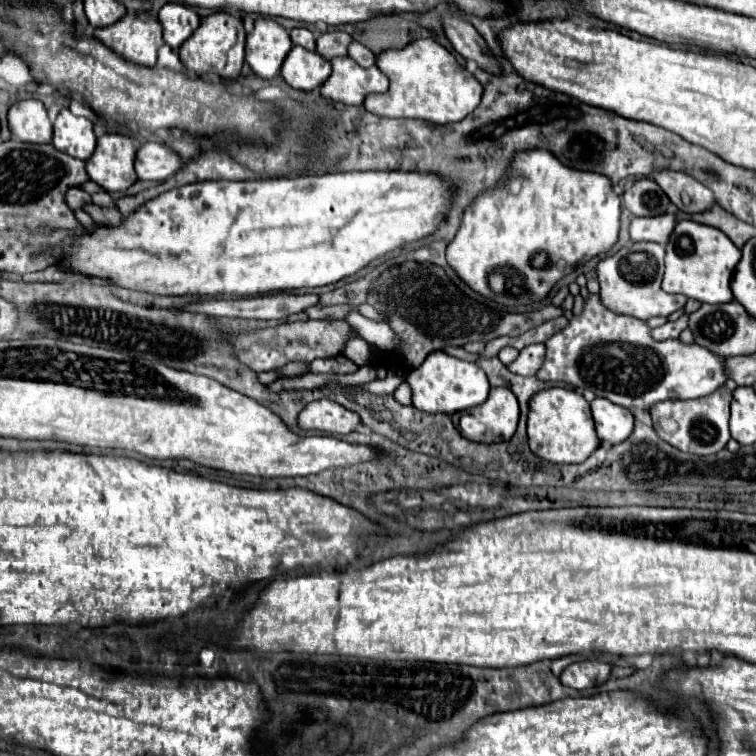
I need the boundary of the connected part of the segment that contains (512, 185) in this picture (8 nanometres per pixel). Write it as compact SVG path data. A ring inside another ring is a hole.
M522 150L520 154L516 154L516 158L512 158L500 182L492 186L492 190L480 192L464 210L462 226L456 232L454 240L448 244L446 258L448 264L472 290L504 306L526 306L534 300L544 298L550 288L562 276L572 272L582 258L584 262L588 262L590 258L608 252L618 240L618 230L620 198L608 178L604 178L602 174L568 170L568 166L564 166L548 150ZM538 252L546 254L546 264L542 268L532 266L532 258ZM494 272L502 272L506 278L506 292L502 294L494 294L488 286L488 276Z

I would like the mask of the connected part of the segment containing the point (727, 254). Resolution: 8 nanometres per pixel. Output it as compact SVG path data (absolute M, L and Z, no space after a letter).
M680 220L666 244L666 272L662 288L672 294L684 294L698 302L724 304L732 300L730 276L740 260L740 250L718 228L698 224L692 220Z

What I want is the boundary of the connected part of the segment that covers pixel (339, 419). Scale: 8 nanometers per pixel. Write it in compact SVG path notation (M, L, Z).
M318 400L318 402L310 402L300 412L298 424L304 430L322 430L328 434L348 434L360 424L360 418L356 412L350 412L332 400Z

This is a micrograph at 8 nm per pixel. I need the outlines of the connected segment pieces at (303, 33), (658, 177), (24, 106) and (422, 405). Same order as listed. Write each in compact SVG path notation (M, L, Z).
M294 28L294 30L290 32L290 38L292 38L292 42L294 42L294 44L298 44L298 46L302 46L302 48L310 50L310 52L314 52L314 50L316 50L314 34L312 34L310 30L306 30L306 28Z
M664 170L660 174L654 174L654 180L682 212L688 212L688 214L706 212L716 204L712 190L708 190L702 182L698 182L696 178L684 172Z
M36 98L20 100L8 110L10 132L22 142L52 142L52 122Z
M442 350L428 354L426 362L408 372L406 382L412 388L412 406L416 410L426 410L428 414L454 414L472 406L482 404L488 398L488 378L474 362L454 358Z

